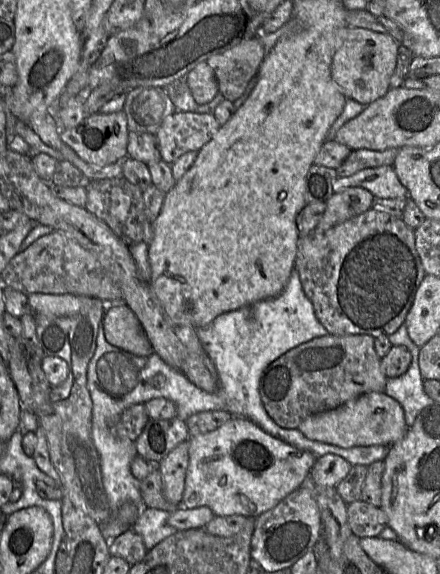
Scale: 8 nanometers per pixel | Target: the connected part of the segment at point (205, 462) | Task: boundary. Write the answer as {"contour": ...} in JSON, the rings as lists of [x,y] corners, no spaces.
{"contour":[[[232,417],[217,429],[189,436],[188,440],[189,464],[181,506],[188,509],[207,506],[216,516],[243,515],[256,519],[303,485],[316,459],[310,451],[300,450],[242,417]]]}

